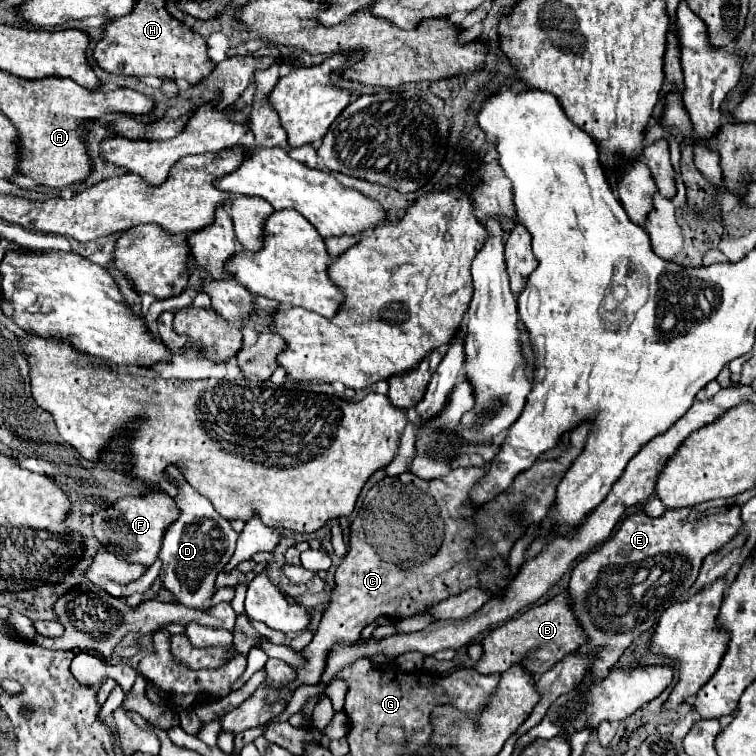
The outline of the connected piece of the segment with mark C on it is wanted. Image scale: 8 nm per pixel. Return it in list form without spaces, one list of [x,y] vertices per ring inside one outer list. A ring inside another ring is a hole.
[[[581,424],[579,430],[571,432],[569,444],[565,446],[565,450],[561,452],[559,458],[537,460],[533,464],[533,468],[521,472],[515,478],[515,484],[511,484],[503,494],[499,494],[489,504],[481,506],[477,512],[473,512],[467,506],[467,498],[469,498],[469,492],[475,486],[475,482],[485,476],[483,468],[455,468],[447,476],[431,478],[431,480],[425,480],[425,478],[419,478],[411,472],[405,472],[399,476],[385,476],[379,484],[375,484],[369,490],[369,494],[365,496],[363,506],[357,512],[355,520],[351,522],[349,550],[335,572],[337,588],[333,590],[333,600],[331,600],[329,608],[325,610],[313,640],[303,650],[305,664],[301,668],[295,668],[295,680],[290,688],[296,689],[299,684],[311,684],[311,686],[319,684],[331,648],[335,644],[357,642],[361,630],[365,626],[369,626],[375,618],[397,620],[395,616],[403,616],[403,618],[413,616],[431,604],[437,604],[449,596],[461,594],[461,592],[477,586],[479,584],[477,576],[479,576],[481,568],[485,568],[485,560],[491,560],[493,556],[503,556],[507,560],[513,544],[523,536],[525,524],[541,522],[547,516],[547,510],[551,508],[551,504],[555,500],[555,496],[553,496],[555,486],[563,478],[567,468],[573,464],[573,460],[583,452],[589,430],[591,430],[591,424]],[[513,510],[527,510],[527,512],[523,512],[523,524],[515,522]]]

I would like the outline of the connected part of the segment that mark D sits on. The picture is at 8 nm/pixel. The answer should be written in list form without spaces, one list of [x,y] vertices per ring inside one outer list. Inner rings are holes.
[[[167,468],[169,478],[177,480],[177,506],[181,510],[179,518],[169,526],[169,532],[165,532],[163,546],[159,552],[161,558],[161,586],[171,592],[173,604],[183,604],[193,610],[209,610],[211,598],[215,594],[215,578],[223,570],[223,566],[233,556],[233,548],[237,542],[237,532],[231,528],[229,520],[217,516],[211,502],[201,496],[199,492],[193,492],[189,484],[185,484],[185,478],[177,472],[177,468]]]

